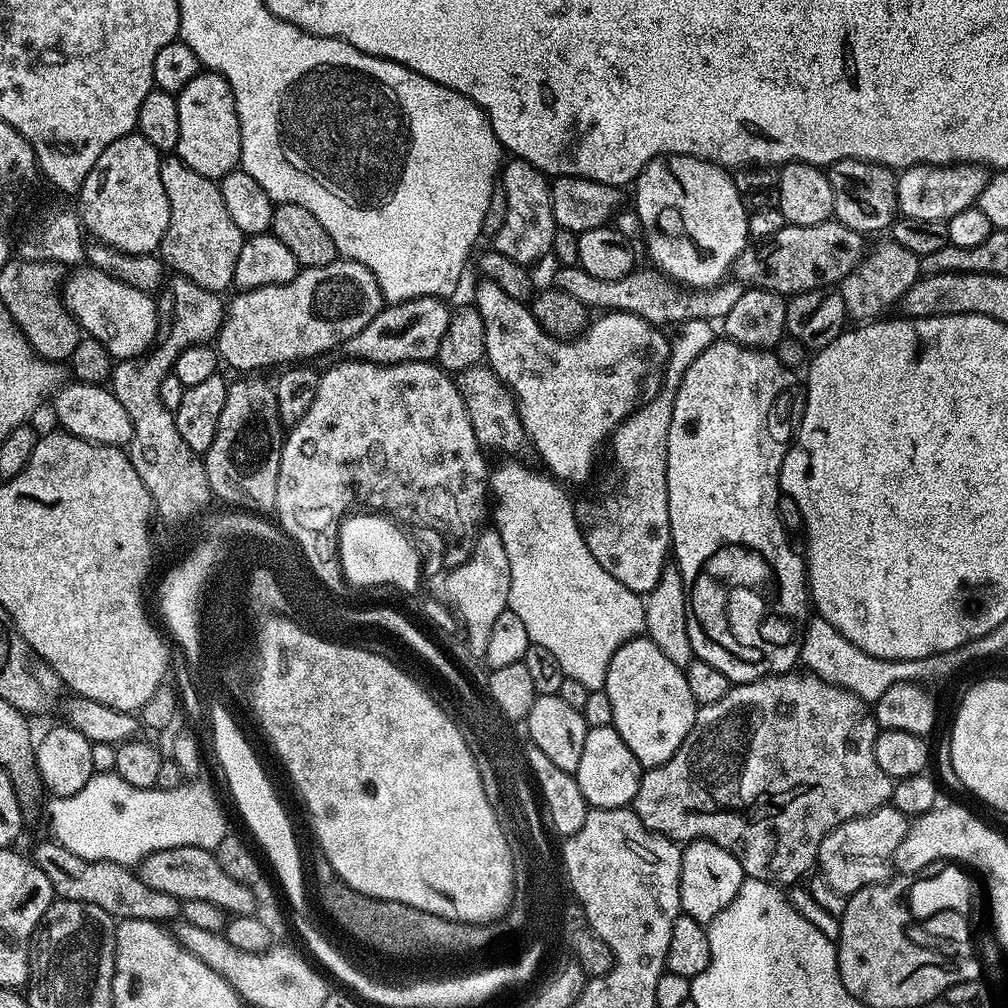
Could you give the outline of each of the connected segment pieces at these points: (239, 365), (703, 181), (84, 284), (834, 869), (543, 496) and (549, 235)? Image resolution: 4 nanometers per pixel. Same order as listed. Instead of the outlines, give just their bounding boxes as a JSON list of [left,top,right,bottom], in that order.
[[214,258,382,374],[636,156,750,290],[62,266,158,360],[819,806,909,894],[490,460,644,692],[494,159,558,266]]

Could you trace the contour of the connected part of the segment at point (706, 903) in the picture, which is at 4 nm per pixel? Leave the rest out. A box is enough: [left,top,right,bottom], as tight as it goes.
[680,840,746,926]

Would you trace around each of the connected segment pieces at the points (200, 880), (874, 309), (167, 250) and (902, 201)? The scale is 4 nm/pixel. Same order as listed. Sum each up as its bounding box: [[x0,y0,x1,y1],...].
[[138,846,258,916],[838,242,922,322],[159,154,246,294],[896,164,989,222]]

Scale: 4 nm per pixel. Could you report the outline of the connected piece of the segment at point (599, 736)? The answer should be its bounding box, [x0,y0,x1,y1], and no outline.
[574,726,642,808]

